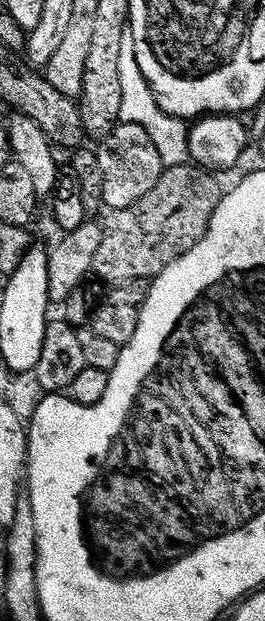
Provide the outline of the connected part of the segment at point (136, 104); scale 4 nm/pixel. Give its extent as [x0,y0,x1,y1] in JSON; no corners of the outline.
[119,27,190,167]

